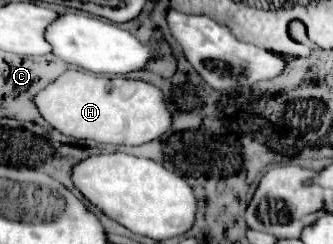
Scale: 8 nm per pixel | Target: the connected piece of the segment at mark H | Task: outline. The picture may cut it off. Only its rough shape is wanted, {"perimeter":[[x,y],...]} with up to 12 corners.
{"perimeter":[[65,76],[35,94],[61,134],[139,146],[171,116],[141,80]]}

